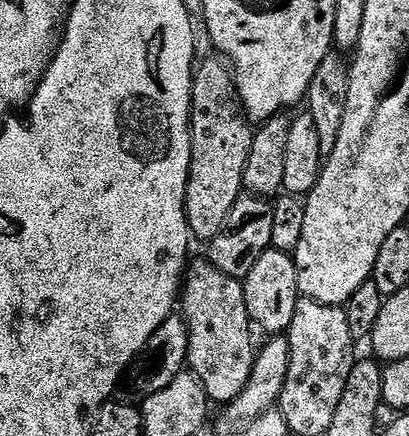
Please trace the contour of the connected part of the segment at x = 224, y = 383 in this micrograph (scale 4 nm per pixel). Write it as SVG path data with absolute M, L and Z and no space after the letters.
M205 257L189 263L180 290L180 314L188 328L189 373L196 375L211 403L225 404L236 400L252 376L256 346L250 343L252 323L248 304L244 304L244 288L239 279L220 272Z

